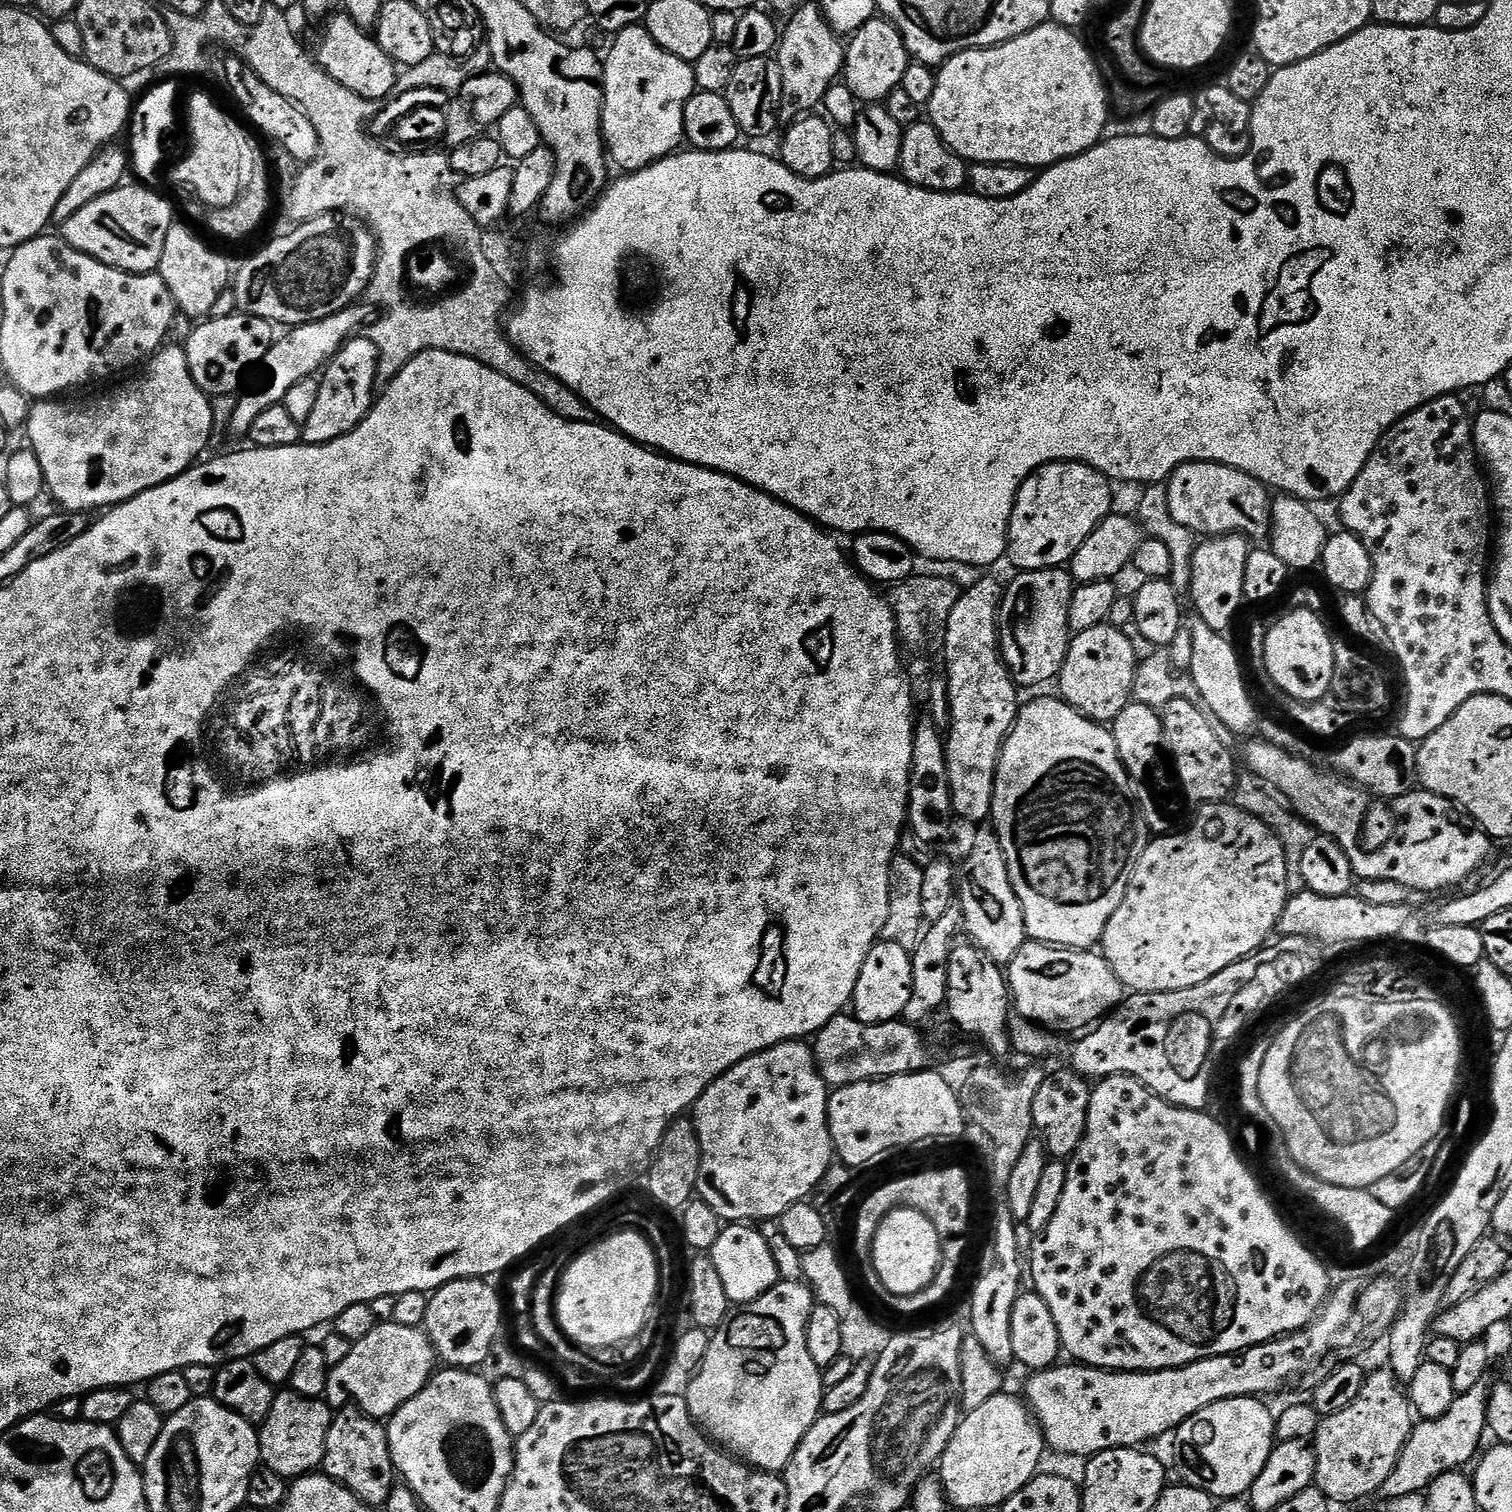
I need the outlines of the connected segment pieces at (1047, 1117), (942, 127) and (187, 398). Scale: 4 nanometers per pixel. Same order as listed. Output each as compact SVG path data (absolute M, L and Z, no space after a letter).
M1052 1070L1047 1073L1044 1083L1034 1097L1033 1126L1044 1147L1047 1148L1049 1157L1071 1158L1080 1149L1086 1134L1092 1090L1093 1085L1077 1072Z
M1049 22L1040 24L1034 30L1008 40L1005 44L996 44L993 48L971 48L939 65L934 94L926 105L926 116L946 142L948 149L957 152L965 162L973 164L1017 164L1023 168L1043 170L1052 167L1053 164L1061 164L1064 160L1081 156L1083 152L1100 143L1105 135L1104 127L1108 124L1108 116L1110 117L1110 92L1106 87L1106 80L1104 84L1103 78L1100 77L1087 46L1076 35L1077 33L1071 28L1062 28L1055 22Z
M169 343L160 349L155 356L151 357L143 365L141 376L136 376L133 380L125 382L121 388L116 388L113 392L108 392L105 396L100 396L97 400L88 400L85 404L80 404L76 408L76 416L72 416L72 408L67 404L64 398L44 398L39 402L31 405L28 413L28 422L26 425L26 433L28 432L28 440L31 452L36 455L38 462L42 462L42 474L46 477L47 491L51 492L52 497L56 499L57 505L61 509L70 512L91 513L91 508L100 508L99 510L107 510L118 504L125 504L130 498L134 498L138 494L142 494L148 488L153 488L159 484L164 484L167 480L172 480L175 476L180 476L193 467L205 455L204 447L207 446L208 440L213 439L212 434L212 402L208 393L203 392L194 382L192 371L188 365L188 353L183 347L180 348L176 344Z

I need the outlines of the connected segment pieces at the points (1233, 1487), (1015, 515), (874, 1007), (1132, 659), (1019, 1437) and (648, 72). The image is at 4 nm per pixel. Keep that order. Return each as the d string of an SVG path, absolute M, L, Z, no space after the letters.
M1254 1396L1230 1398L1222 1402L1214 1402L1198 1410L1198 1414L1194 1414L1186 1422L1182 1422L1174 1432L1179 1479L1210 1494L1217 1501L1234 1500L1251 1493L1252 1484L1258 1478L1258 1474L1262 1474L1262 1466L1266 1466L1276 1440L1274 1412L1271 1412L1264 1403L1263 1399Z
M1062 460L1044 464L1018 490L1008 527L1007 559L1020 572L1067 565L1112 511L1108 477L1088 464Z
M881 939L872 947L870 954L866 954L866 962L862 962L862 974L858 974L858 986L854 986L851 1011L857 1020L867 1024L901 1019L910 1002L913 986L914 966L911 951L898 946L898 942Z
M1105 622L1094 630L1082 630L1069 639L1068 653L1058 677L1059 695L1071 708L1097 722L1111 722L1132 700L1137 658L1121 629Z
M1001 1394L990 1398L990 1402L978 1406L978 1410L967 1413L960 1425L954 1430L954 1438L946 1446L942 1458L938 1461L938 1479L944 1488L947 1502L956 1508L992 1508L999 1509L1022 1486L1026 1486L1039 1473L1039 1459L1046 1449L1044 1434L1032 1415L1027 1403L1019 1395Z
M643 26L635 28L623 28L622 31L615 33L612 49L608 52L608 57L603 57L604 65L604 119L602 121L602 131L604 133L604 142L606 145L607 155L610 157L611 163L616 164L624 174L631 174L649 168L651 164L656 164L660 160L664 160L667 156L673 155L685 143L684 138L684 111L686 110L686 102L697 91L696 79L692 73L692 64L687 60L678 58L674 54L670 54L666 50L662 50L662 46L658 46L658 42L654 42L654 38L649 34L648 29Z

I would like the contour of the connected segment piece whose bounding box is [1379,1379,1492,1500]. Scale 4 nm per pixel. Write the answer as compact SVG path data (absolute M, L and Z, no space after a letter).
M1487 1379L1479 1380L1473 1388L1457 1395L1456 1401L1442 1418L1420 1420L1413 1427L1410 1438L1398 1458L1398 1466L1394 1466L1394 1474L1386 1478L1379 1495L1384 1500L1393 1500L1424 1494L1442 1474L1463 1469L1463 1464L1471 1465L1477 1459L1481 1451L1480 1443L1483 1442L1484 1436L1486 1437L1488 1399L1491 1393L1492 1384Z

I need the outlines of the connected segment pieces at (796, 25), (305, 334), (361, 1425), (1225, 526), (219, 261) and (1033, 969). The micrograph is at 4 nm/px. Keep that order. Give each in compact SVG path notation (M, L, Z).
M801 3L787 20L788 25L785 28L783 25L779 33L774 59L782 74L780 118L781 121L791 122L823 105L824 95L843 73L846 44L826 22L819 3Z
M360 302L350 308L343 308L338 314L330 314L330 318L322 318L318 322L298 324L287 329L284 337L273 339L270 350L262 357L255 369L256 381L252 389L237 399L230 425L231 435L247 437L250 426L254 426L254 418L270 406L283 404L290 386L302 382L302 378L316 376L338 354L340 347L361 331L373 319L374 308L371 303Z
M355 1406L339 1409L332 1417L330 1434L326 1434L322 1472L330 1479L337 1480L339 1484L345 1484L362 1502L383 1506L394 1487L394 1469L387 1427L377 1417L367 1416Z
M1193 460L1191 464L1181 464L1168 477L1166 485L1170 514L1179 525L1188 527L1197 537L1243 534L1255 538L1269 535L1273 497L1265 485L1242 470L1213 464L1210 460Z
M173 223L170 234L166 234L166 246L162 246L162 258L158 275L170 290L177 309L184 312L192 322L200 322L211 317L218 294L229 291L230 268L228 260L220 252L215 252L204 240L199 240L186 225Z
M1028 940L1020 947L1018 954L1014 954L1014 958L1006 965L1006 977L1011 992L1011 1003L1017 1012L1036 1025L1043 1025L1060 1034L1076 1031L1079 1033L1095 1025L1119 1008L1126 996L1124 984L1118 978L1118 974L1114 974L1112 967L1104 961L1099 951L1058 948L1055 944L1040 944L1037 940Z

